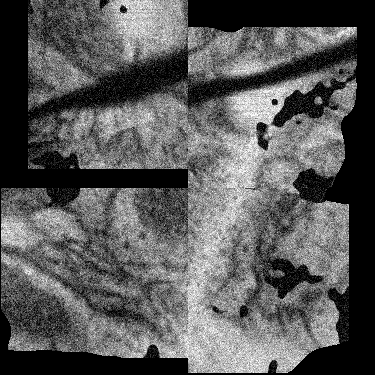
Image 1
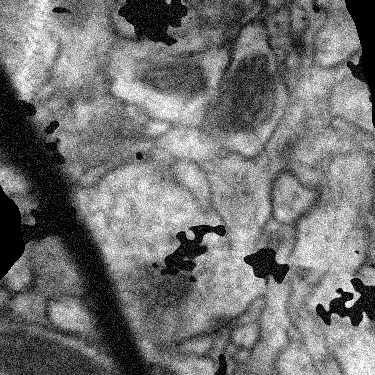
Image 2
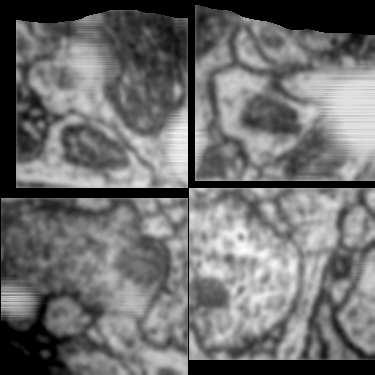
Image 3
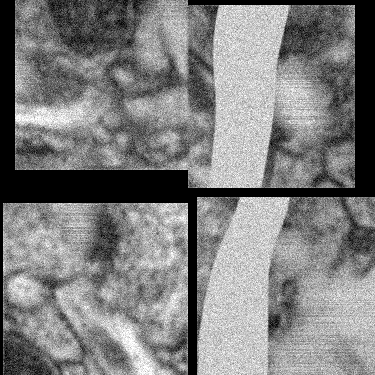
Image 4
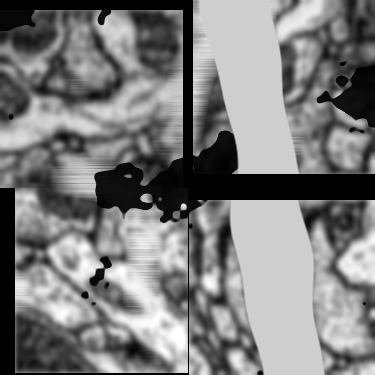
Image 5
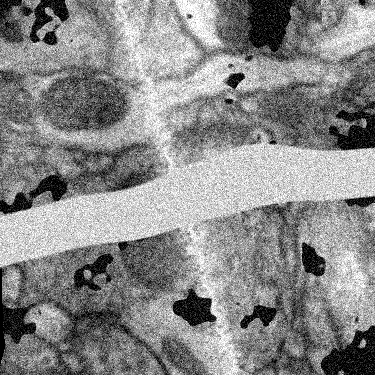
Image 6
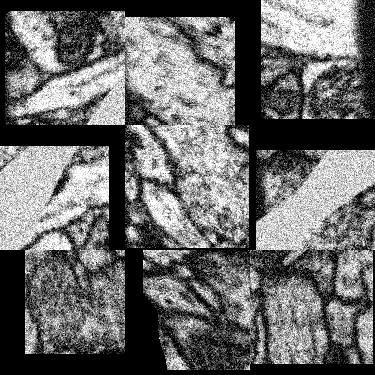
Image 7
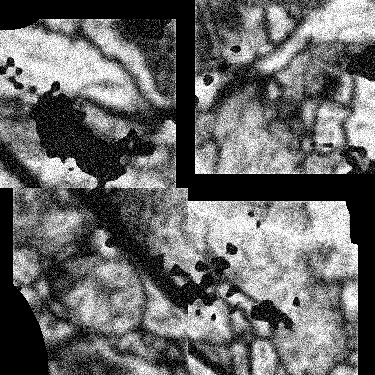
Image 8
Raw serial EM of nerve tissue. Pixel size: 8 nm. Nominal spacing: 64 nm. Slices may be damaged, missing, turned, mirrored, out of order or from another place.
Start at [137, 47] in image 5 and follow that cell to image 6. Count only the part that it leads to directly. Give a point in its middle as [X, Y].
[213, 4]

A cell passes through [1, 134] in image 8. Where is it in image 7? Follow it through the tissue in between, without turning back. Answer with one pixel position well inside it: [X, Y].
[344, 101]

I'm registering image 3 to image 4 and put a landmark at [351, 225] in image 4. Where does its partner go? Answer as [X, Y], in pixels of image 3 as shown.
[337, 246]

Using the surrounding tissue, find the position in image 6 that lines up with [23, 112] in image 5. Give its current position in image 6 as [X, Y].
[119, 115]

